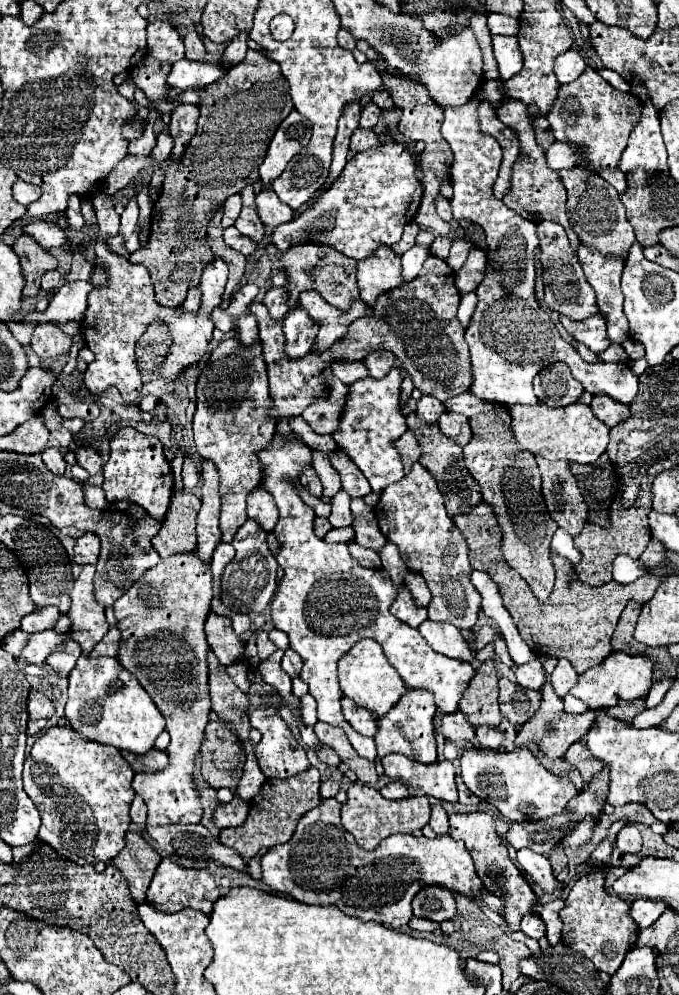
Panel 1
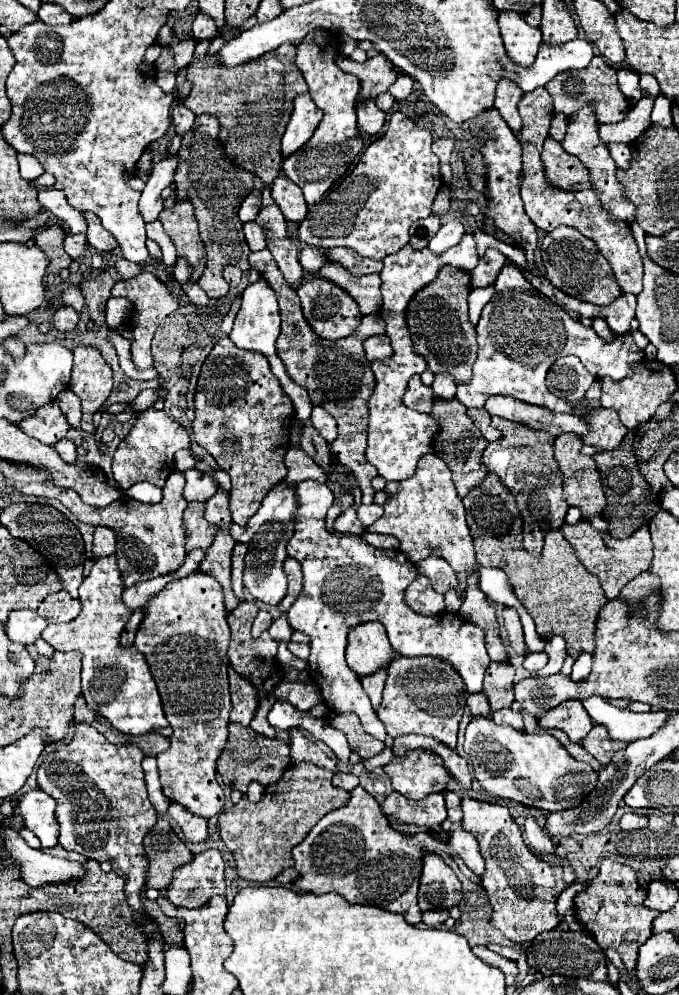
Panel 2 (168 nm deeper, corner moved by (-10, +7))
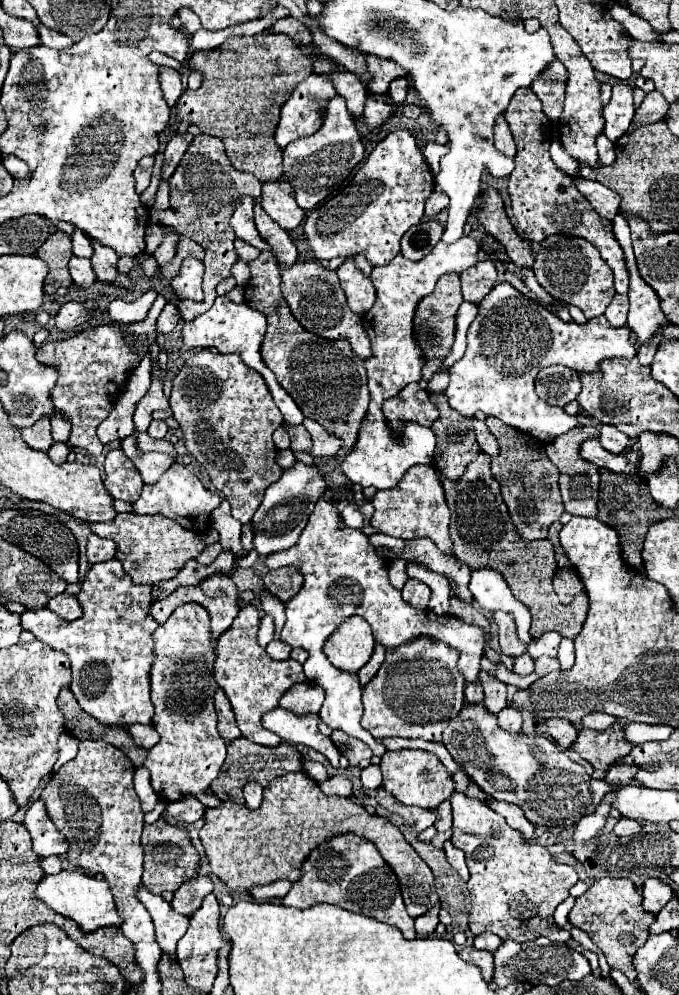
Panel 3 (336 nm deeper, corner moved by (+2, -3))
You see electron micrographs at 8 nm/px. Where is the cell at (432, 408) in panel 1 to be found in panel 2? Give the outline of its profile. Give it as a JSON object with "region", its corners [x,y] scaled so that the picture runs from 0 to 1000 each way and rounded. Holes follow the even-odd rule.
{"region":[[[642,376],[639,384],[636,384],[636,394],[645,400],[666,402],[666,400],[672,400],[672,386],[666,384],[666,380],[660,380],[660,376]]]}

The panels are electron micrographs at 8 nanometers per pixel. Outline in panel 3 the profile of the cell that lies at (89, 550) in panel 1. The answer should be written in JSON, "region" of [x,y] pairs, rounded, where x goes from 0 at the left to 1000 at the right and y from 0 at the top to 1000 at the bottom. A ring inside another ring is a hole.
{"region":[[[133,537],[130,541],[130,565],[141,567],[141,565],[156,565],[165,563],[171,557],[171,547],[159,541],[147,541],[141,537]]]}

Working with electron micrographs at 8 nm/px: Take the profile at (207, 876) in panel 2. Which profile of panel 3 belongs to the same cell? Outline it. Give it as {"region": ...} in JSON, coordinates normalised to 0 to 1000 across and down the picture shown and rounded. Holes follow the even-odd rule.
{"region":[[[292,880],[286,884],[277,884],[271,886],[259,896],[256,896],[256,903],[253,903],[253,913],[265,919],[274,919],[274,921],[283,921],[295,909],[297,909],[297,903],[303,898],[309,898],[315,892],[312,884],[309,882],[300,882],[300,880]]]}

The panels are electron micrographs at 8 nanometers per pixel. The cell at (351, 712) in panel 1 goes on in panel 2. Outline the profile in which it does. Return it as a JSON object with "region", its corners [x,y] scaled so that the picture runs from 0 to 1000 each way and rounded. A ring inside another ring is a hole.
{"region":[[[563,673],[560,677],[548,677],[548,679],[542,679],[539,683],[533,683],[533,691],[536,691],[536,695],[542,697],[551,714],[560,710],[566,687],[568,687],[568,675],[566,675],[566,673]]]}

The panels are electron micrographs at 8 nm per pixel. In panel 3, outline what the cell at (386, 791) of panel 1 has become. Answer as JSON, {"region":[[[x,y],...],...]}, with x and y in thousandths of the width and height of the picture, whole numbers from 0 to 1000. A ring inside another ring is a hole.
{"region":[[[583,754],[583,756],[568,756],[560,766],[563,774],[563,792],[568,792],[583,804],[604,808],[604,810],[619,810],[639,814],[645,812],[648,806],[663,802],[669,796],[669,784],[666,778],[657,774],[657,770],[645,764],[642,758],[624,756],[624,754]]]}

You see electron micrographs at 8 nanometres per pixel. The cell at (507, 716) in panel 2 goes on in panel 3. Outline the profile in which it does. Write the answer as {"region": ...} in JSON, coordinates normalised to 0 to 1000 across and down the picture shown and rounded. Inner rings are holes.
{"region":[[[745,710],[736,718],[733,718],[733,728],[745,734],[745,736],[766,736],[769,732],[769,720],[757,710]]]}

